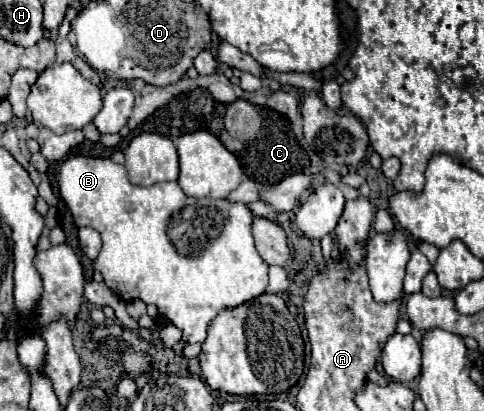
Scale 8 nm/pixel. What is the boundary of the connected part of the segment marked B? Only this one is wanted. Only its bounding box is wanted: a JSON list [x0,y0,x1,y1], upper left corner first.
[58,158,268,342]

